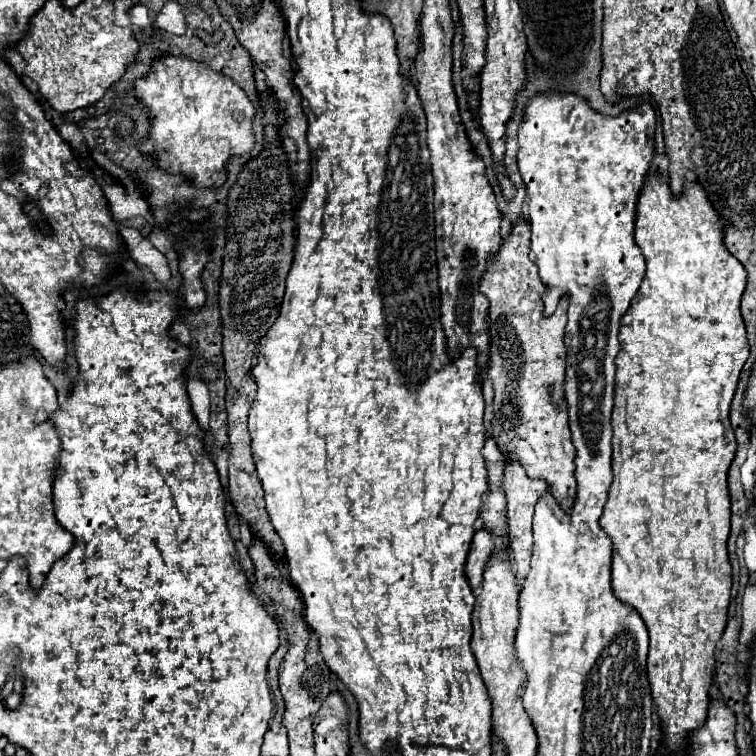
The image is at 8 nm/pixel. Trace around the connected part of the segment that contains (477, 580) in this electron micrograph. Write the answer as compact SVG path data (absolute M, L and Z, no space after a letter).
M482 528L474 534L472 548L470 548L470 554L466 560L466 578L472 588L478 588L482 584L482 572L484 572L484 566L486 566L490 554L494 552L494 548L496 548L494 538L486 528Z

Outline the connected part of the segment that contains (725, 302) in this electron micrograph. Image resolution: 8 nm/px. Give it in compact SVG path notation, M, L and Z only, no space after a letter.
M660 174L648 176L648 182L644 184L644 190L640 194L638 202L638 214L636 214L636 244L640 246L644 258L646 258L646 274L640 284L640 290L636 292L628 312L622 316L622 328L620 328L620 354L616 356L616 392L614 392L614 414L612 414L612 428L614 428L614 456L612 456L612 470L614 470L614 482L610 486L608 502L604 506L604 514L600 518L602 528L614 542L614 554L612 554L612 588L618 600L634 606L642 620L648 626L650 632L650 654L648 654L648 680L654 694L654 704L658 706L658 716L662 720L664 730L664 746L672 750L672 754L682 754L686 748L686 738L690 730L696 730L704 724L706 712L708 712L708 688L712 684L714 676L714 650L716 644L722 638L722 632L728 622L728 606L732 598L732 566L728 560L726 540L730 534L730 494L728 494L728 468L736 456L736 438L734 430L730 426L728 410L732 396L738 386L738 378L742 372L742 366L748 360L748 340L746 340L746 328L740 314L740 296L746 288L746 270L744 266L726 250L722 242L722 224L718 222L720 216L712 210L712 204L708 202L704 190L700 190L698 182L686 184L686 190L680 198L674 198L666 178Z

